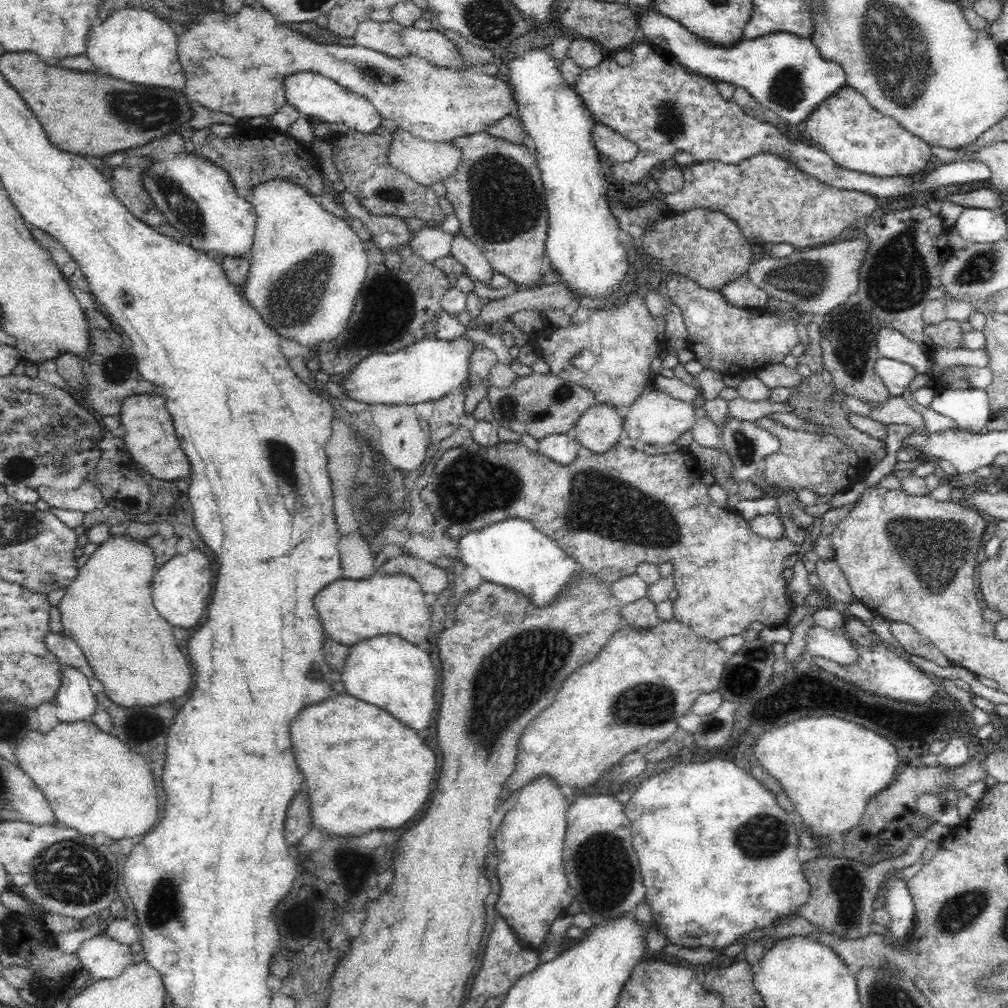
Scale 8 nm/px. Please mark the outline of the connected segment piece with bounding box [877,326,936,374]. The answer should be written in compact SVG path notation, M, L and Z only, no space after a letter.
M890 326L879 330L877 346L881 357L909 364L914 367L916 374L927 374L930 368L935 368L936 362L932 354L922 351L902 332Z

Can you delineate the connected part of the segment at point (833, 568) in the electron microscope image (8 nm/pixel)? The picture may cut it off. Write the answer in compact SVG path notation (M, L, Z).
M819 559L814 563L816 564L815 573L822 581L821 589L824 590L824 593L834 598L835 602L852 604L855 598L838 564L833 559Z

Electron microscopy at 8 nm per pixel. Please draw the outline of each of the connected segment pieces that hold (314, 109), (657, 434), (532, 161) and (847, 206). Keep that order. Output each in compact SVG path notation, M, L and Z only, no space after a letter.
M303 71L285 77L285 103L306 118L315 117L328 123L344 122L351 130L362 134L372 133L381 126L382 117L366 98L314 72Z
M648 388L630 406L627 415L623 418L623 430L626 434L644 444L670 444L684 432L693 428L695 409L692 405L674 398L665 390Z
M485 131L462 136L452 142L461 151L458 168L447 176L443 183L446 187L453 214L460 222L459 232L473 242L487 258L493 272L508 278L515 290L536 289L541 287L541 280L550 272L551 260L546 252L549 213L546 205L546 193L536 160L536 150L524 145L511 144L487 134Z
M761 153L738 162L738 164L724 164L719 161L706 161L681 168L684 182L682 188L674 194L661 196L662 201L676 214L686 214L688 210L696 208L710 209L722 212L741 229L745 236L754 245L766 242L772 244L790 243L796 250L814 248L832 243L836 236L850 228L855 221L866 219L880 209L878 198L866 192L842 191L823 183L815 176L800 171L791 166L791 162L778 155Z

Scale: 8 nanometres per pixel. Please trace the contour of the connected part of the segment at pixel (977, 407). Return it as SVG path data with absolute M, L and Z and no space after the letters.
M984 389L936 390L928 407L952 417L960 430L970 433L985 431L986 422L991 419L989 396Z

